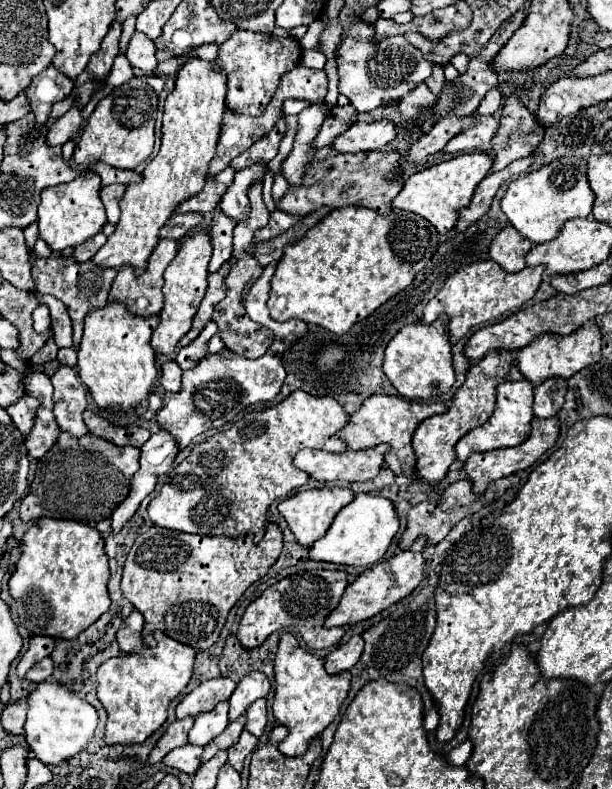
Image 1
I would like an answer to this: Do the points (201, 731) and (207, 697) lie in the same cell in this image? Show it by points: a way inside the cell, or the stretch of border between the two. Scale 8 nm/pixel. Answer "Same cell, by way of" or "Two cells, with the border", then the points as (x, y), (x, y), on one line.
Two cells, with the border (194, 718), (197, 717), (197, 715), (200, 715), (201, 713), (213, 711), (213, 709), (215, 709), (215, 707), (219, 703), (228, 702)

